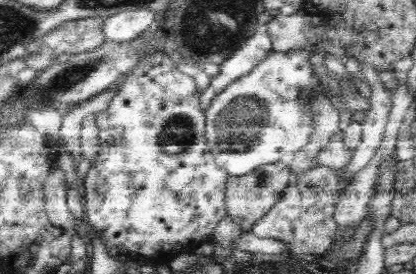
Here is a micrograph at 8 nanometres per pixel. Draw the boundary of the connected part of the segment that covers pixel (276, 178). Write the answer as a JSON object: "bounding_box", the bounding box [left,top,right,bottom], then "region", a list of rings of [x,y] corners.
{"bounding_box":[225,160,293,232],"region":[[[288,160],[262,165],[241,176],[229,176],[225,189],[227,215],[242,230],[248,232],[281,199],[283,192],[292,182],[293,173],[288,168]]]}

